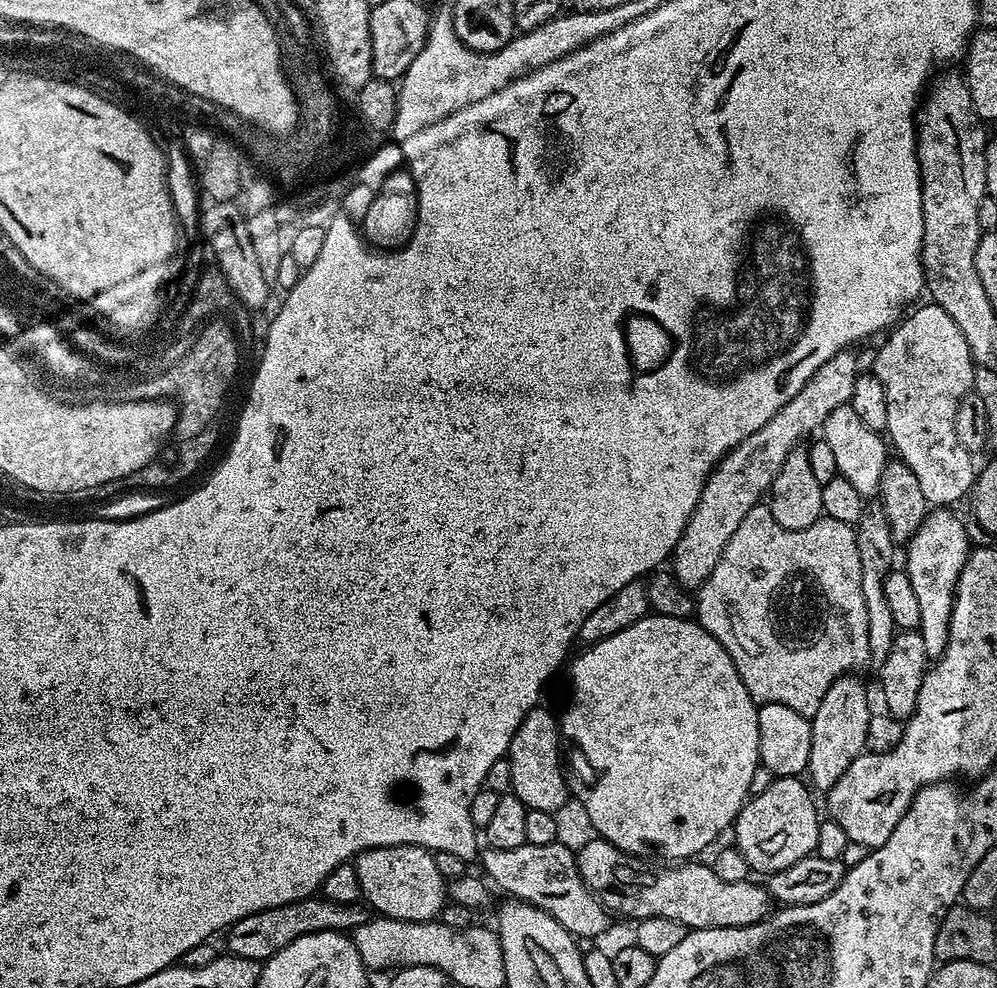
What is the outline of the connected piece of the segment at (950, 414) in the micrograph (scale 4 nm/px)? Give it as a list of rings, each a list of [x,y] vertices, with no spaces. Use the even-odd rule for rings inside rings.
[[[924,303],[916,306],[921,308],[913,307],[887,333],[888,341],[877,350],[871,371],[878,382],[882,382],[886,394],[886,436],[895,455],[914,470],[929,505],[956,506],[963,496],[965,499],[971,493],[978,475],[977,465],[972,465],[973,453],[966,451],[958,442],[958,434],[954,434],[954,414],[958,414],[958,402],[962,402],[967,392],[973,391],[977,365],[972,363],[970,346],[966,346],[966,338],[962,338],[962,330],[958,330],[954,318],[950,318],[942,306]]]

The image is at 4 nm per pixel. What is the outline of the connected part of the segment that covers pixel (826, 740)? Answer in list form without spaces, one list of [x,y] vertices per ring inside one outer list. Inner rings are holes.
[[[856,674],[838,677],[830,690],[822,694],[818,702],[818,714],[810,717],[812,737],[810,762],[806,773],[811,787],[817,793],[827,793],[834,786],[834,782],[838,782],[838,778],[846,772],[850,762],[863,754],[866,748],[866,730],[873,713],[872,708],[868,709],[868,692]]]

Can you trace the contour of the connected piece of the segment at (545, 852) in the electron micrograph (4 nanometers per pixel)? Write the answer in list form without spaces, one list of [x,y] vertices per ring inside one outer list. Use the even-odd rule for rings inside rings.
[[[527,843],[518,846],[514,850],[498,850],[497,848],[485,847],[482,852],[482,860],[483,856],[483,875],[496,888],[498,886],[502,891],[508,892],[504,894],[507,894],[509,897],[523,900],[525,904],[533,904],[535,908],[540,908],[546,914],[550,914],[571,936],[577,938],[583,938],[583,936],[598,938],[608,930],[610,925],[610,913],[608,909],[601,904],[600,899],[582,882],[582,878],[576,869],[575,851],[572,851],[565,845],[554,843],[547,844],[546,846],[534,846]]]

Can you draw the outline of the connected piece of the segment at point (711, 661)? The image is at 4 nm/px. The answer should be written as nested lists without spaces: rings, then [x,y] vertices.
[[[643,616],[634,626],[626,626],[626,630],[618,630],[618,634],[610,634],[610,638],[600,640],[596,644],[587,645],[584,653],[573,659],[572,664],[572,697],[568,700],[568,709],[562,716],[562,732],[580,747],[582,755],[588,759],[592,768],[600,771],[600,777],[592,788],[592,800],[584,800],[590,821],[596,828],[599,839],[609,840],[614,846],[625,850],[640,848],[643,844],[653,844],[656,848],[665,848],[672,858],[696,858],[703,848],[708,848],[724,831],[731,829],[736,816],[749,799],[754,770],[761,767],[760,751],[758,750],[758,707],[750,698],[730,654],[714,637],[695,619],[683,620],[673,616]]]

